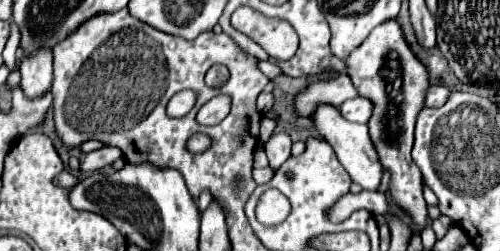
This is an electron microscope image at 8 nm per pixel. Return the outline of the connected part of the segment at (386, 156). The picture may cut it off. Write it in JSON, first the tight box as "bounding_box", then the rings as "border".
{"bounding_box":[344,18,430,230],"border":[[[396,18],[382,22],[372,30],[366,42],[344,60],[346,74],[356,86],[358,94],[374,102],[374,114],[368,122],[370,138],[378,150],[384,170],[390,170],[390,192],[392,200],[412,214],[416,226],[412,230],[422,230],[428,224],[426,202],[422,198],[422,174],[414,164],[410,150],[414,142],[414,124],[424,108],[424,98],[430,88],[428,68],[416,58],[410,44],[404,38],[404,32]]]}

